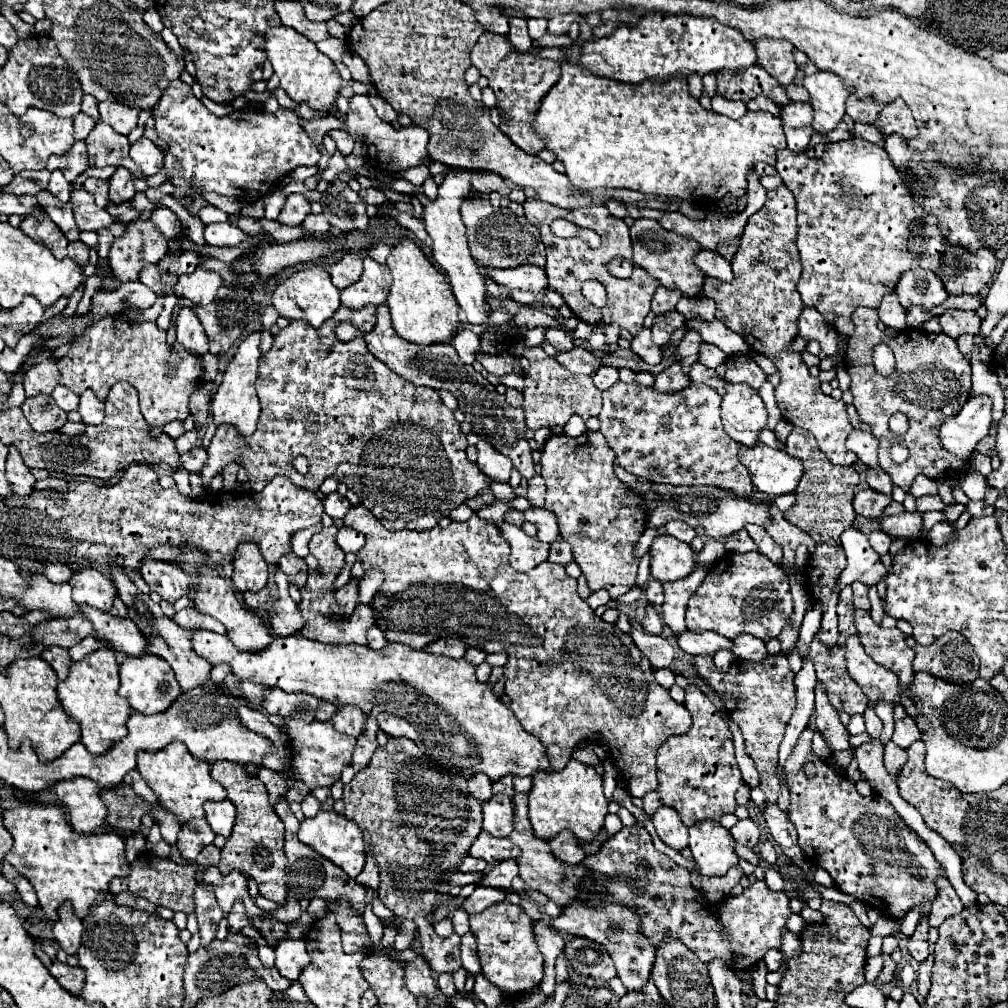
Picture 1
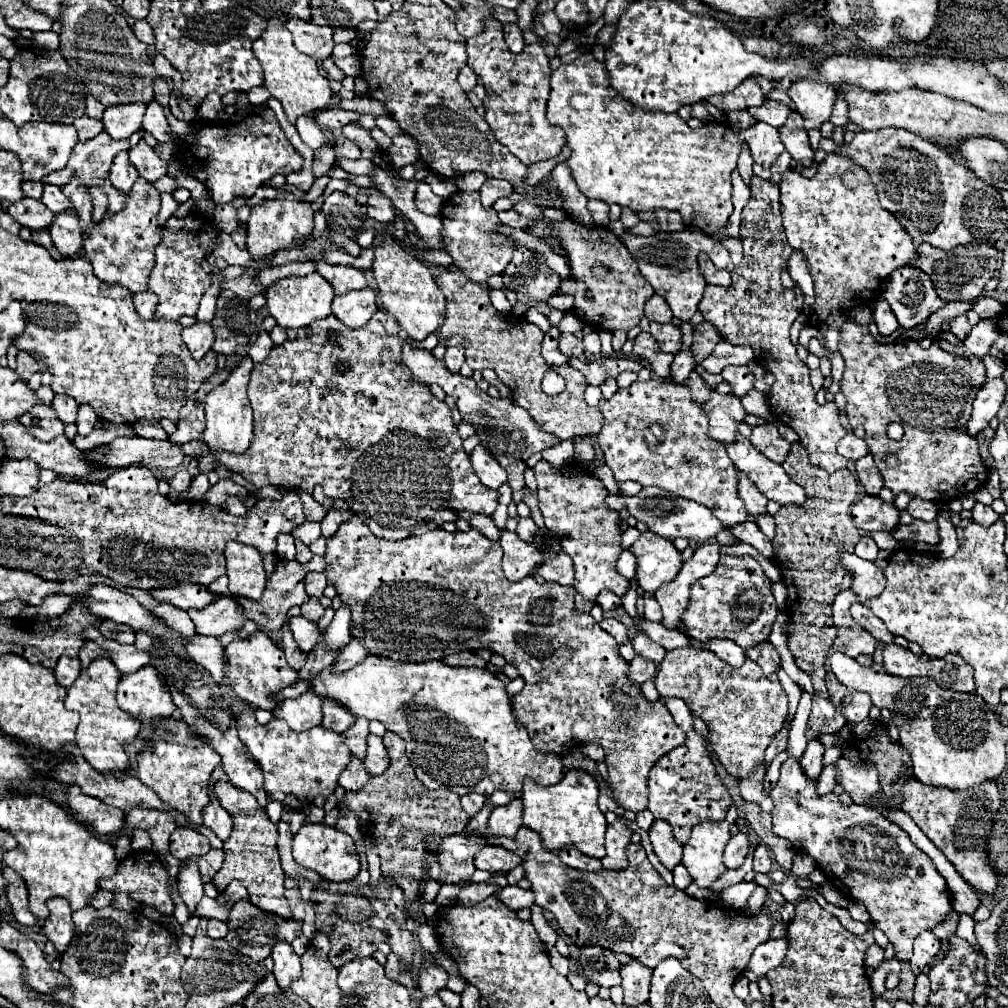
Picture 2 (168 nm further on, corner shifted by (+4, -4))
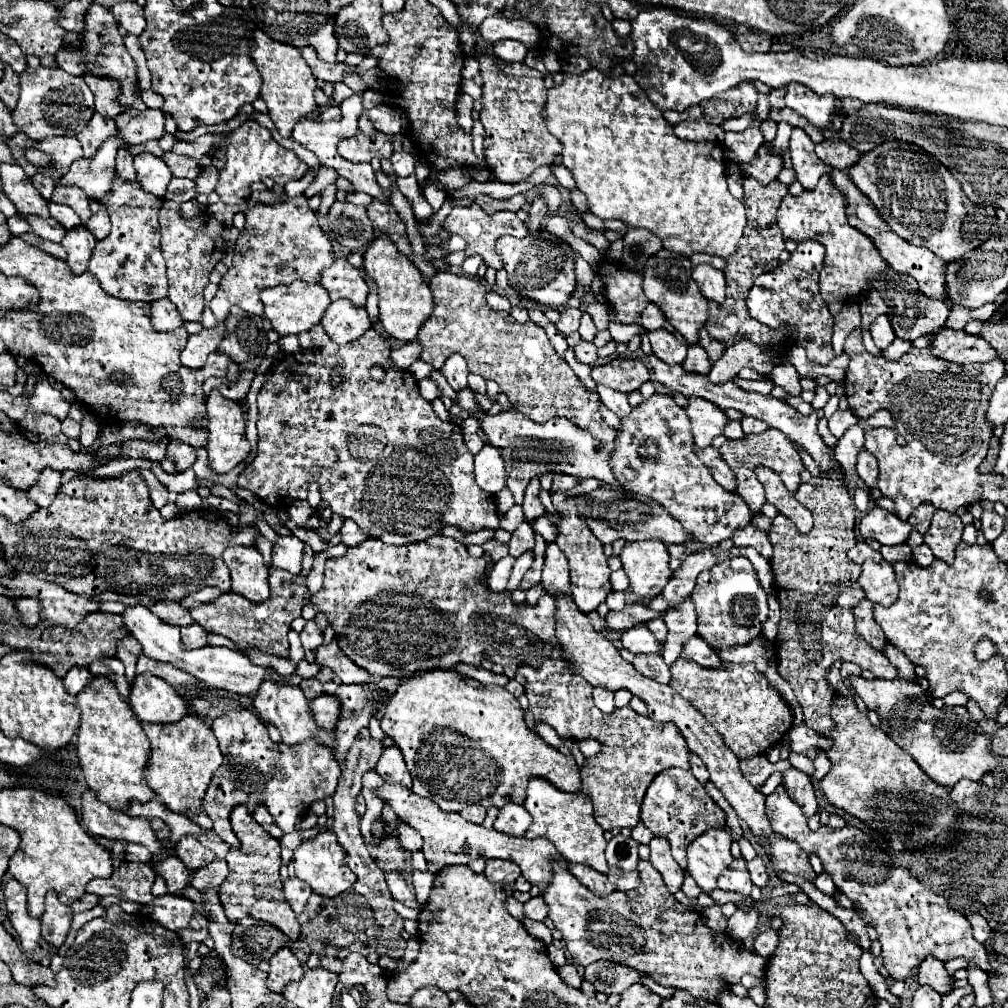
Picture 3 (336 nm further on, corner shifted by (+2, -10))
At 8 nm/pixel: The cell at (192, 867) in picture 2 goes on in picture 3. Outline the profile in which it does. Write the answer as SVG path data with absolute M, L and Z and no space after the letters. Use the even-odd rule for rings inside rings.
M170 856L170 858L166 858L166 862L152 864L152 866L154 866L156 874L164 876L170 894L182 894L188 888L190 870L176 856Z

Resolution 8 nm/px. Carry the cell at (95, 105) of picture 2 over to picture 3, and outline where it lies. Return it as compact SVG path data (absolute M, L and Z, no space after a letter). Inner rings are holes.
M84 76L88 88L92 90L94 98L96 98L96 112L114 118L122 106L114 104L114 98L118 96L118 82L110 82L108 78L96 78L96 76Z

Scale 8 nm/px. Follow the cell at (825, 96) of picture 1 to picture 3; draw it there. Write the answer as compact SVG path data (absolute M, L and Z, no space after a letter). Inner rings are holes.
M788 86L786 106L804 116L812 126L824 130L832 122L832 114L836 108L836 98L832 94L814 94L806 90L806 86Z

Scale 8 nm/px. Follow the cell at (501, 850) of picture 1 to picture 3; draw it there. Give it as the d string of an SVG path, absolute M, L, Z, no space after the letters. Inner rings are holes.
M492 858L492 860L486 860L484 876L490 882L496 882L496 884L504 884L506 886L506 884L514 884L514 880L520 876L520 870L518 870L518 864L516 862Z

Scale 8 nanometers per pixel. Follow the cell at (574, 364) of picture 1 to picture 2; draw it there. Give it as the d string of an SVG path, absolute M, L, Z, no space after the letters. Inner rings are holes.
M572 358L570 366L574 366L576 370L580 370L588 384L592 386L600 386L606 378L616 378L618 374L630 370L630 372L640 372L642 364L638 360L630 360L630 358L594 358L594 360L578 360Z

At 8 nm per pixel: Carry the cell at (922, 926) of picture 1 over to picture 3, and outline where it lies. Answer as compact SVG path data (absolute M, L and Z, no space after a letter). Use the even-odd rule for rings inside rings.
M928 956L928 958L920 964L920 968L918 968L918 982L932 986L932 988L938 990L940 994L946 994L946 992L952 990L952 988L950 988L950 986L952 986L950 974L946 972L944 964L942 964L938 958L934 958L934 956Z

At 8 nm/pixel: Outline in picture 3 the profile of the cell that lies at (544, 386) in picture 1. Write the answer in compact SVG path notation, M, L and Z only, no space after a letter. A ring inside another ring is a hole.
M436 272L430 278L430 290L434 294L436 310L418 334L422 360L432 362L434 368L440 370L446 358L452 352L458 352L466 358L470 372L480 374L486 380L496 380L500 390L508 394L512 406L526 418L542 424L562 416L582 426L602 444L614 440L614 428L606 426L600 416L598 396L582 386L568 362L548 342L544 328L534 322L520 324L506 312L492 310L486 302L486 286L478 278Z

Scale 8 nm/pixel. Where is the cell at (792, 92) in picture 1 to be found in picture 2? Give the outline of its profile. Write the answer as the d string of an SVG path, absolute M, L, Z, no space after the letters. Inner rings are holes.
M778 82L774 88L772 88L772 92L768 94L768 98L772 98L772 100L778 100L778 102L784 102L784 104L788 104L788 106L792 106L792 100L788 98L788 94L786 94L786 84L782 84L782 82Z

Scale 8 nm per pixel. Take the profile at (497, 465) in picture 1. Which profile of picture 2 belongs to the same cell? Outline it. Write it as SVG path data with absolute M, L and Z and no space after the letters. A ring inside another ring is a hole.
M476 446L470 454L470 460L472 460L472 466L474 466L474 472L476 476L480 478L480 482L486 486L486 488L500 488L502 484L506 484L506 470L494 460L494 456L490 452L484 450L484 446Z

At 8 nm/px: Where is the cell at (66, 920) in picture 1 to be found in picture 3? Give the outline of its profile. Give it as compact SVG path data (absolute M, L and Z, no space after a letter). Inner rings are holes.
M54 892L46 894L46 912L42 916L42 938L52 944L54 948L60 948L70 932L72 926L72 910L70 906L64 906L58 902Z

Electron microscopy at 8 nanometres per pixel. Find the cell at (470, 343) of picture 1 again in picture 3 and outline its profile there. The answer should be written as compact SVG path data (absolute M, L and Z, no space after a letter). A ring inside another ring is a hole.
M452 354L444 366L442 366L442 374L446 376L448 384L458 392L462 388L466 388L466 376L468 376L468 368L466 368L466 360L460 354Z

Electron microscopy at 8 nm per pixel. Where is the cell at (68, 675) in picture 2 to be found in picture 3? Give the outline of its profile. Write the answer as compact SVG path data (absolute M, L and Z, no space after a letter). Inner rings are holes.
M74 666L68 670L68 674L62 678L64 680L64 686L66 686L66 692L76 696L78 692L82 692L86 688L86 684L90 682L92 674L88 672L88 668L80 668L80 666Z

